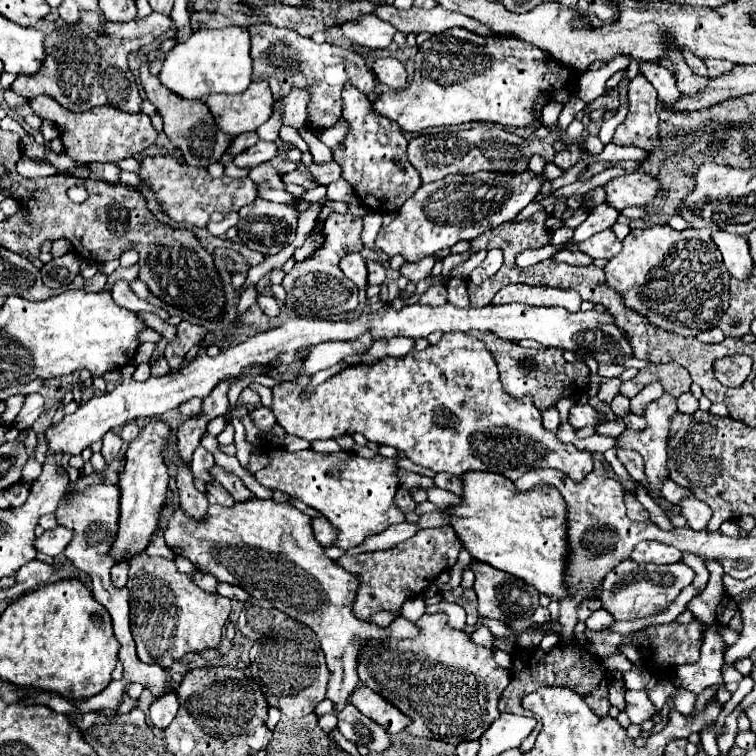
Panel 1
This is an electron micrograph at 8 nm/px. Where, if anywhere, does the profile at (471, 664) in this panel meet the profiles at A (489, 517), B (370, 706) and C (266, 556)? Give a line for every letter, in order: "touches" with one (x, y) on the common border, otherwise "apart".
A: apart
B: touches (388, 703)
C: touches (382, 638)

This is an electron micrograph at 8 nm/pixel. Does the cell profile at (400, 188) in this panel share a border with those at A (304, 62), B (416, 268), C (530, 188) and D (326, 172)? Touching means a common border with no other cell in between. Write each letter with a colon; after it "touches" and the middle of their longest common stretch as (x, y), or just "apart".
A: touches (341, 93)
B: apart
C: touches (409, 197)
D: touches (338, 165)

